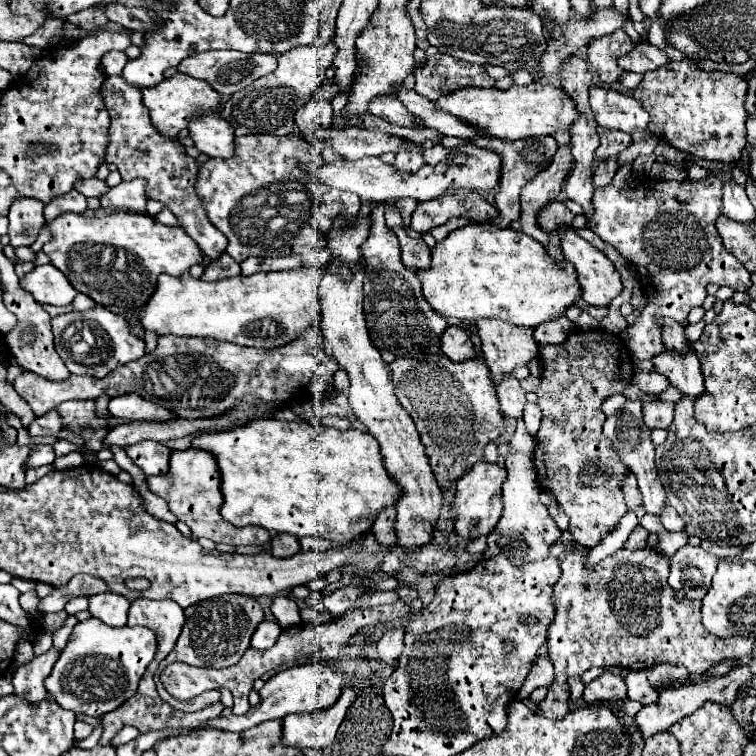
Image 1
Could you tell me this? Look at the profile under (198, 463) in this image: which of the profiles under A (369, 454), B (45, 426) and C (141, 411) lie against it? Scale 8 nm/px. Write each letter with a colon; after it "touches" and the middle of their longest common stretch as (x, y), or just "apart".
A: touches (222, 496)
B: apart
C: apart

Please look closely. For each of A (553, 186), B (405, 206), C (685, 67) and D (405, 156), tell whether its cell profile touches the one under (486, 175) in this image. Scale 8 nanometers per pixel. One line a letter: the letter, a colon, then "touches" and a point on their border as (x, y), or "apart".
A: apart
B: touches (407, 197)
C: apart
D: touches (407, 173)

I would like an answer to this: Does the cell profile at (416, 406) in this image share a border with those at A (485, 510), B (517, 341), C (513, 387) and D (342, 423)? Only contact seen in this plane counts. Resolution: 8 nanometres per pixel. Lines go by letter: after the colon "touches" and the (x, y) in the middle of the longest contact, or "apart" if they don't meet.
A: touches (469, 469)
B: touches (489, 371)
C: touches (499, 401)
D: apart

